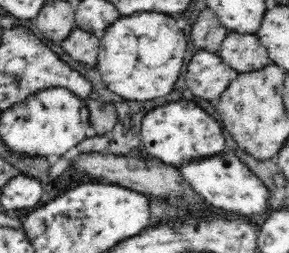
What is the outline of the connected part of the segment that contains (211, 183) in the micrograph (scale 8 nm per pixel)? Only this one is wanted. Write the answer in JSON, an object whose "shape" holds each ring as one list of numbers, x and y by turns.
{"shape":[[218,153,212,157,196,157,192,161,182,163,180,167,175,167,190,184,190,188,214,207,250,217,261,213,267,215,271,211,268,207,268,188,236,155]]}

